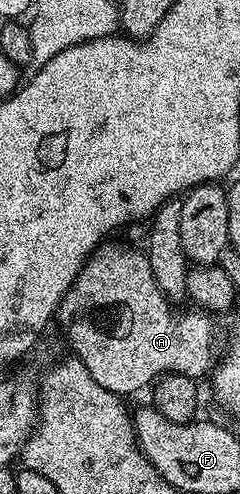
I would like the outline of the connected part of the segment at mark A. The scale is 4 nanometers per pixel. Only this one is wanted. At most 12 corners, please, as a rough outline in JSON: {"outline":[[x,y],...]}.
{"outline":[[102,244],[57,307],[95,384],[204,379],[214,319],[173,314],[147,255]]}

